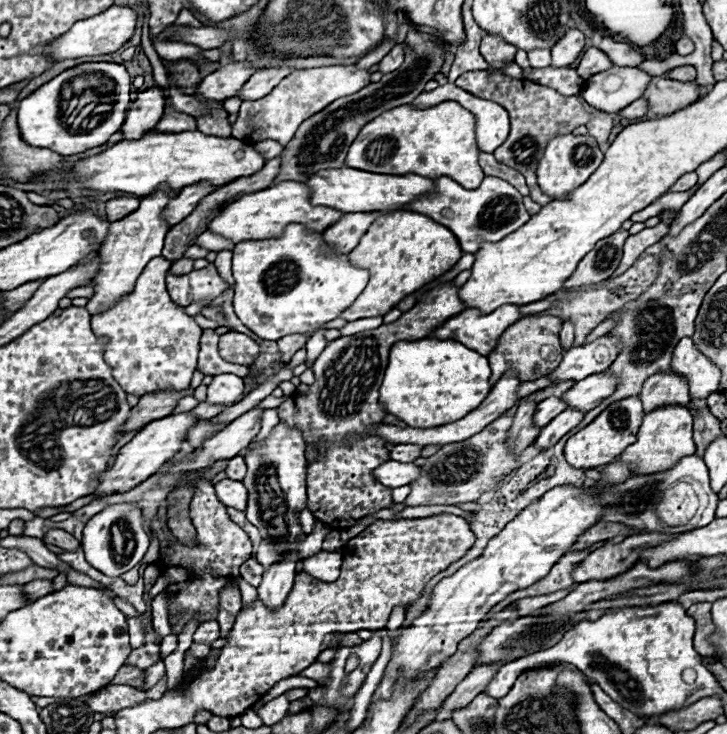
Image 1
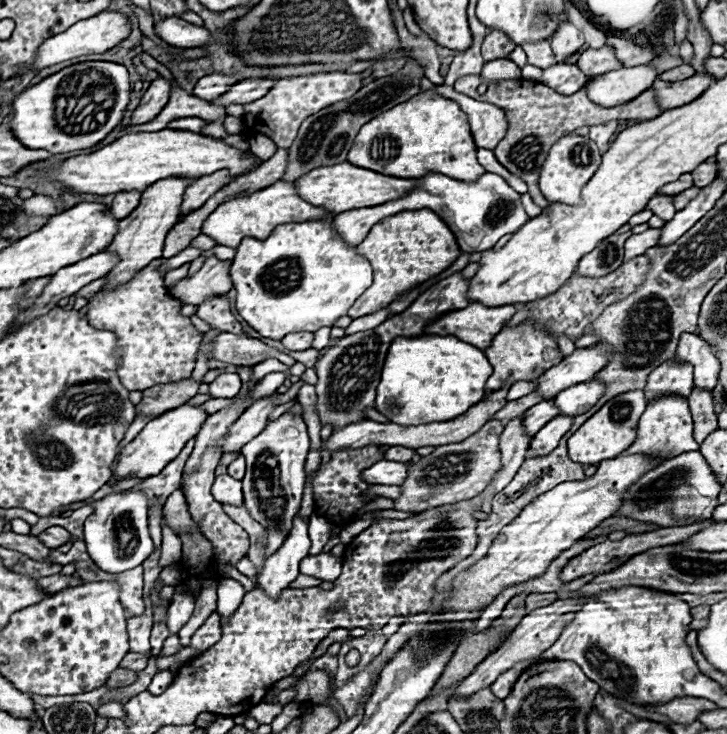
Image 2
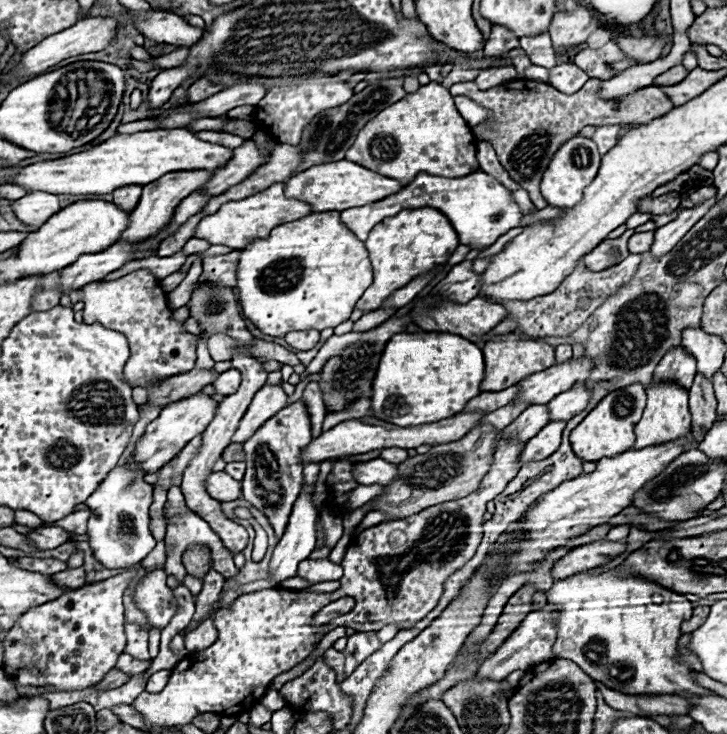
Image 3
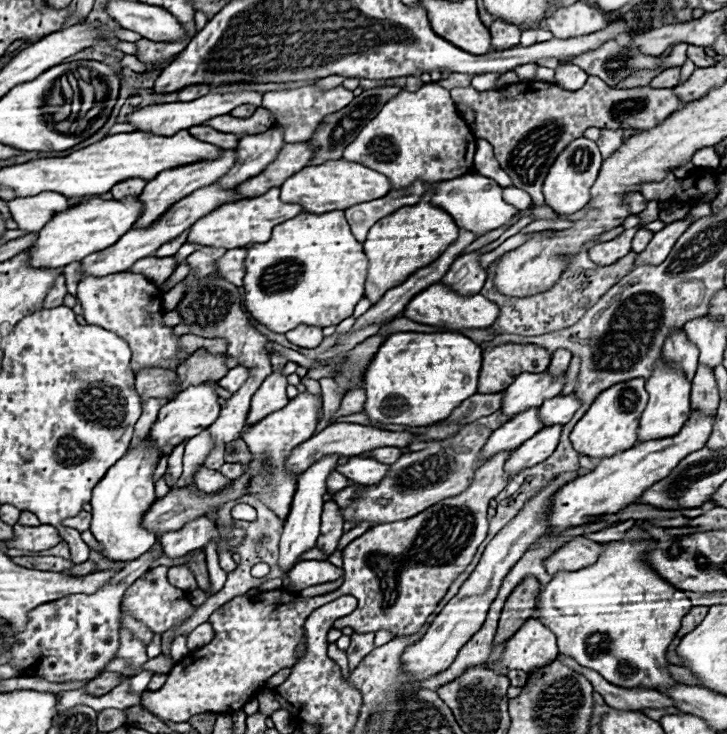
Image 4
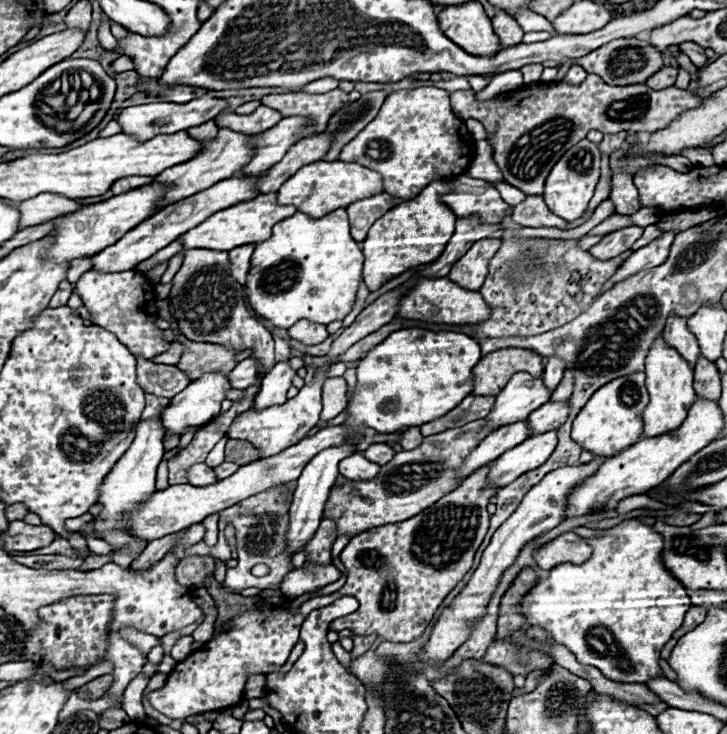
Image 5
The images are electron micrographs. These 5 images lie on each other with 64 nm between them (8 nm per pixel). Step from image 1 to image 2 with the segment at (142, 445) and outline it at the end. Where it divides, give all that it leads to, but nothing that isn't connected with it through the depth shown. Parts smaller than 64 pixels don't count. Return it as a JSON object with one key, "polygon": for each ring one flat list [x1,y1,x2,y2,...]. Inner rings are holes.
{"polygon":[[182,404,178,408,172,408,164,414,160,414,158,418,150,420,144,430,128,444,124,446,124,450,120,452,120,458,118,458,118,466,114,470,116,476,120,478,148,478,148,476,156,476,158,472,162,472,162,468,180,454,180,450,184,448,184,444,194,438,202,424,206,422,210,414,200,406,190,406,190,404]]}

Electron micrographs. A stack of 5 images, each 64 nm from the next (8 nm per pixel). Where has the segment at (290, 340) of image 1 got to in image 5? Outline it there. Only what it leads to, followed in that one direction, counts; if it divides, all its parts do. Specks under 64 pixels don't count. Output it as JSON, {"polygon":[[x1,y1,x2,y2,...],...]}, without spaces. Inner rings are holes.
{"polygon":[[298,320,294,326,288,328,290,336,312,346,312,344,320,344,322,340,328,338,328,332,326,332,326,326,324,324,314,324,310,320]]}

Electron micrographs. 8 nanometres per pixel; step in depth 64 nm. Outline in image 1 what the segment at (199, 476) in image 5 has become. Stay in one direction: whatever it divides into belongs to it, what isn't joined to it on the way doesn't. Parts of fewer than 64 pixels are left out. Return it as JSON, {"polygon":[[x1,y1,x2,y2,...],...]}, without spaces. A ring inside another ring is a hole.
{"polygon":[[224,478,224,480,214,484,214,490,216,490,216,496,222,504,234,506,238,510,246,510,246,498,248,496,246,496,246,488,244,488,242,482]]}

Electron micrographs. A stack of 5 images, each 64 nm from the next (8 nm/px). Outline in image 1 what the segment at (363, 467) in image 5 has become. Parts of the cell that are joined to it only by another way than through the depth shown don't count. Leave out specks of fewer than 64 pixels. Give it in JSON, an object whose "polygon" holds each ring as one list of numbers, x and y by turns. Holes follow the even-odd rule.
{"polygon":[[388,460,386,464,380,464,378,468,374,468,374,478,388,486,388,488,398,488,398,486,406,486,412,480,416,480,420,476,420,468,414,462,394,462]]}

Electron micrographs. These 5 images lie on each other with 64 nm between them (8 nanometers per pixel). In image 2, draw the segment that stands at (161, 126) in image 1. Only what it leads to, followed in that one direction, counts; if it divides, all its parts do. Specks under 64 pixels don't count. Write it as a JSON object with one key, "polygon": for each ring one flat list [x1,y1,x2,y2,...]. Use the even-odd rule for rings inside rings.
{"polygon":[[178,118,168,124,172,130,188,130,188,132,200,132,206,126,206,120,202,118]]}

